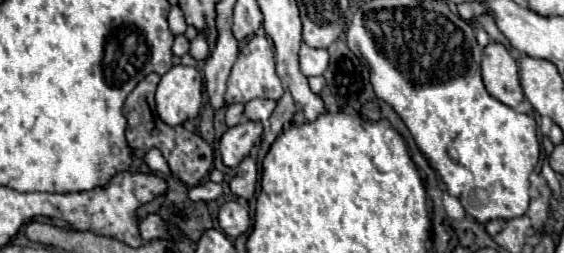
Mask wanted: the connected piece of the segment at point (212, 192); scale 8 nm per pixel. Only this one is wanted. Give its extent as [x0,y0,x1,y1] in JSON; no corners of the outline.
[190,182,222,200]

